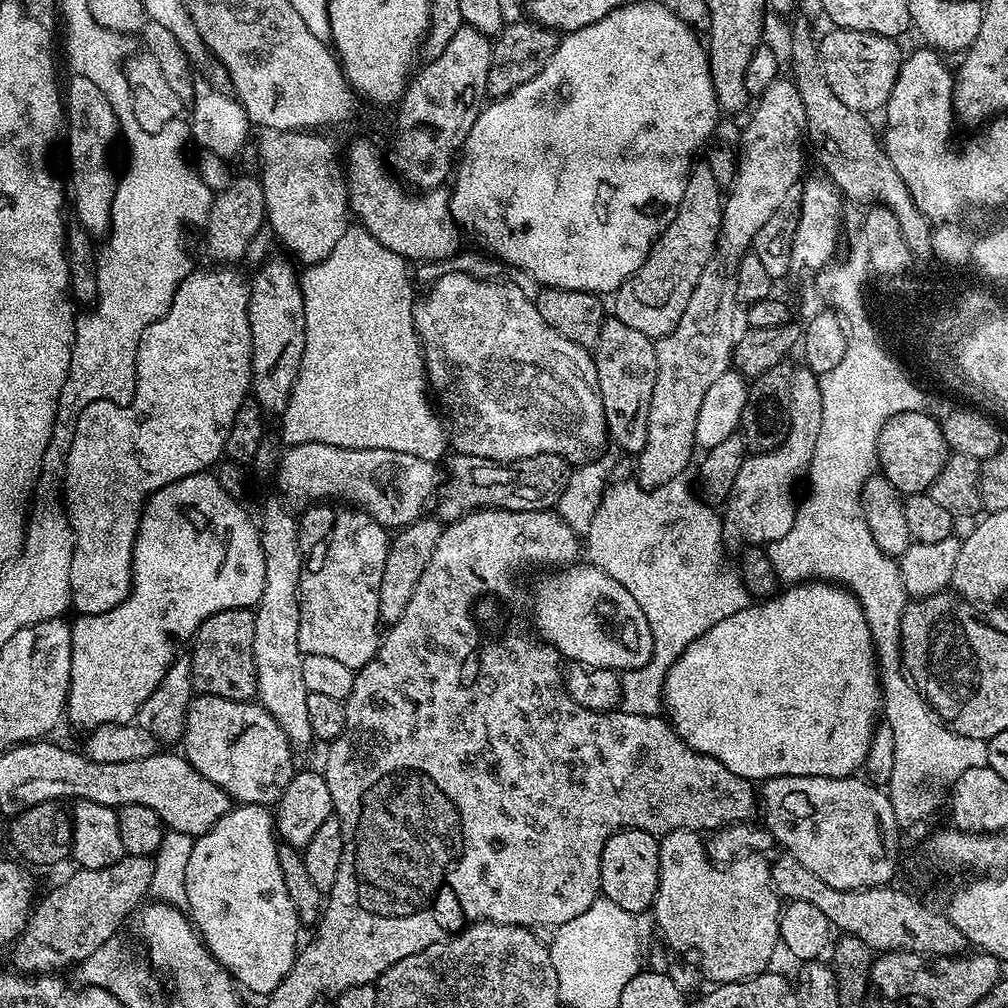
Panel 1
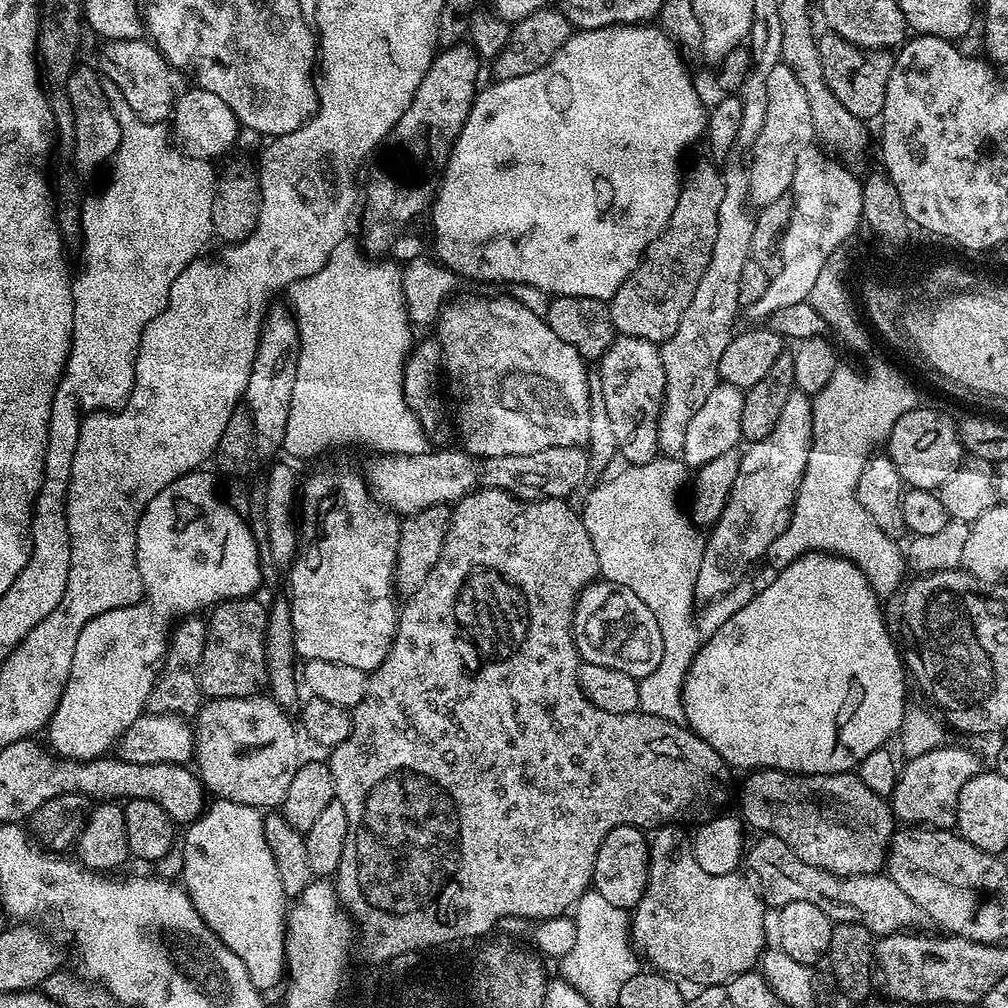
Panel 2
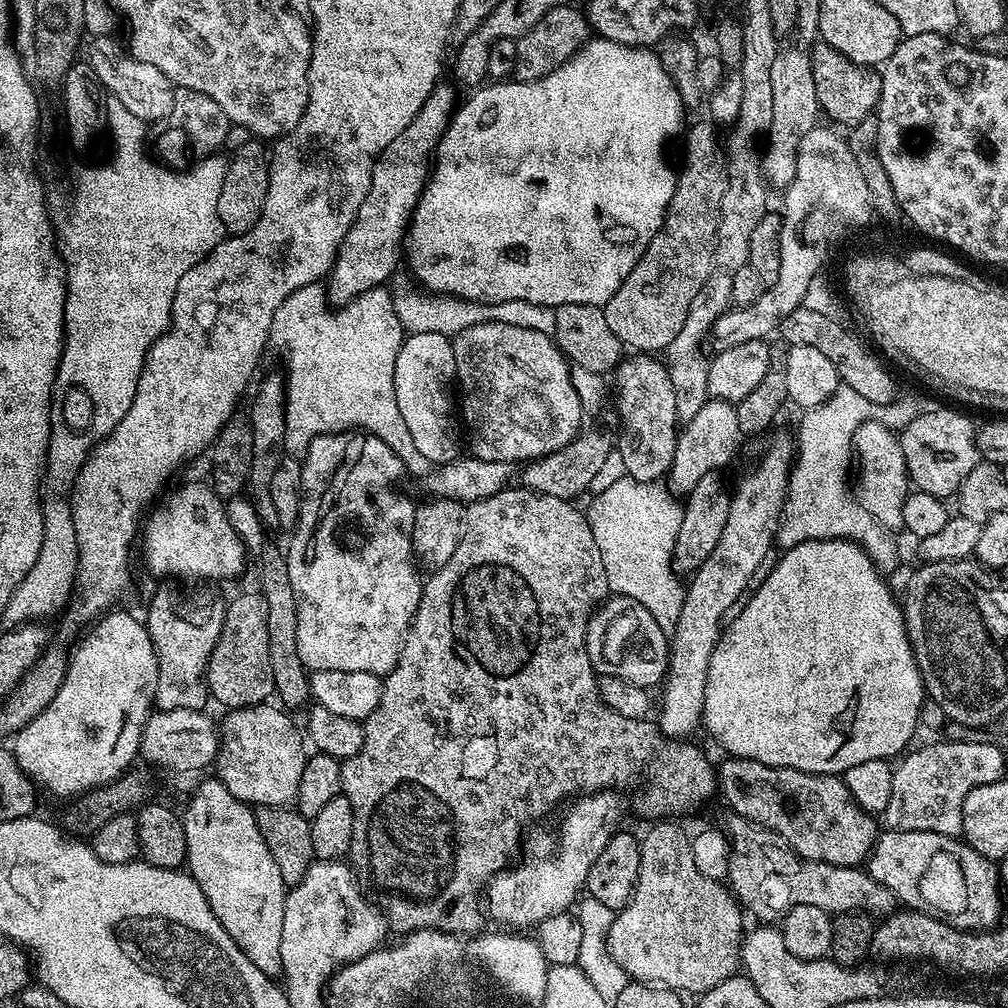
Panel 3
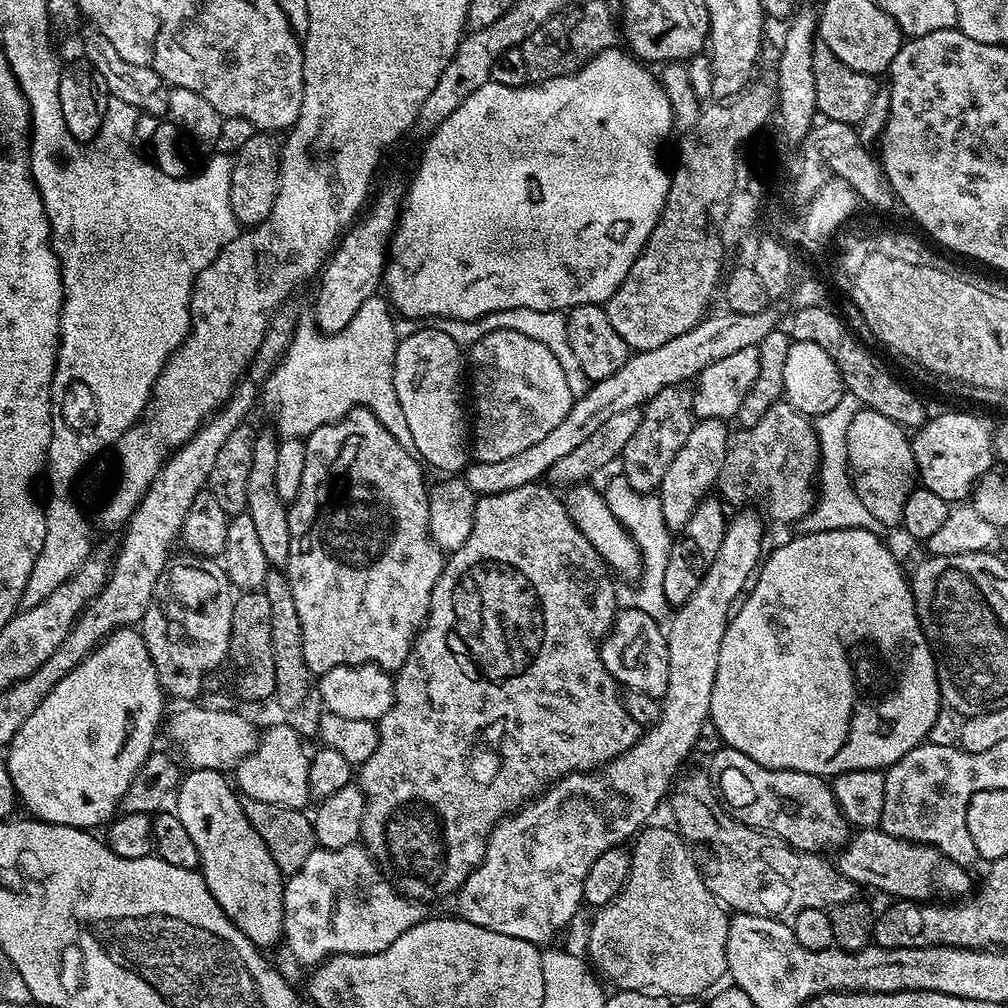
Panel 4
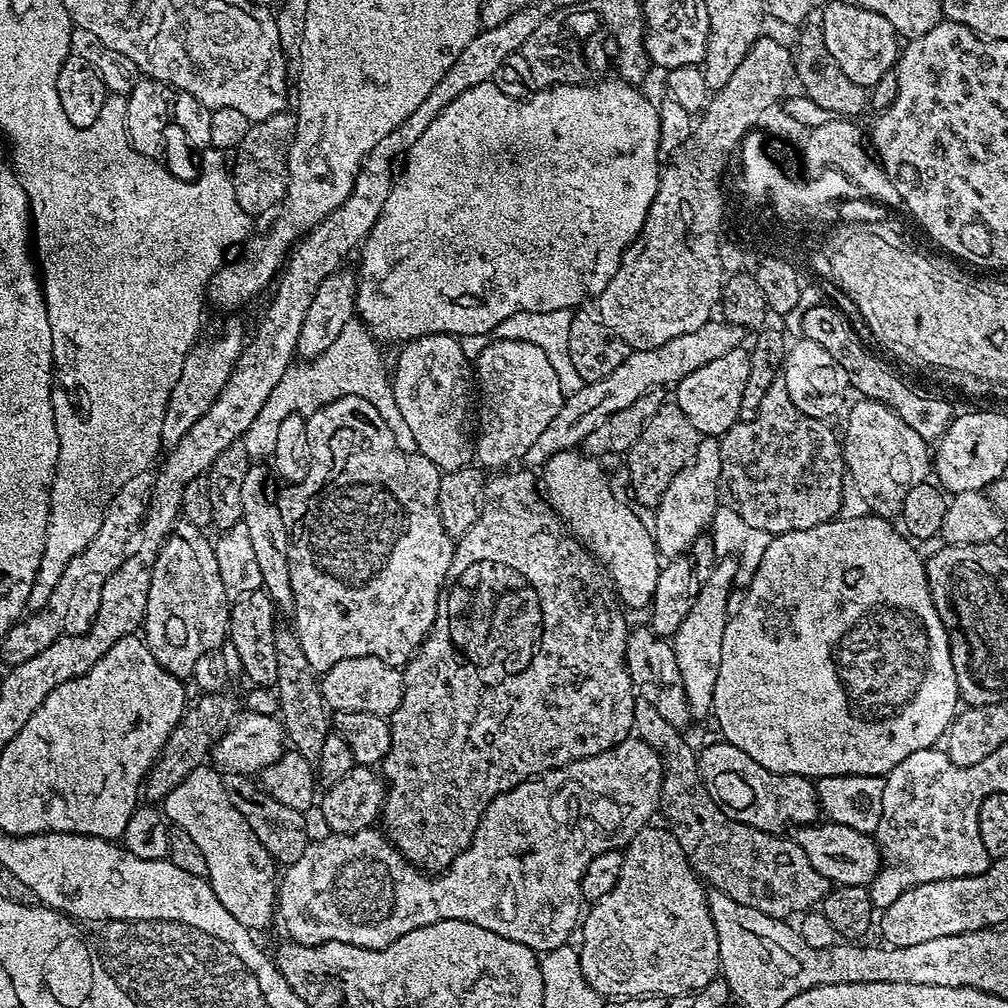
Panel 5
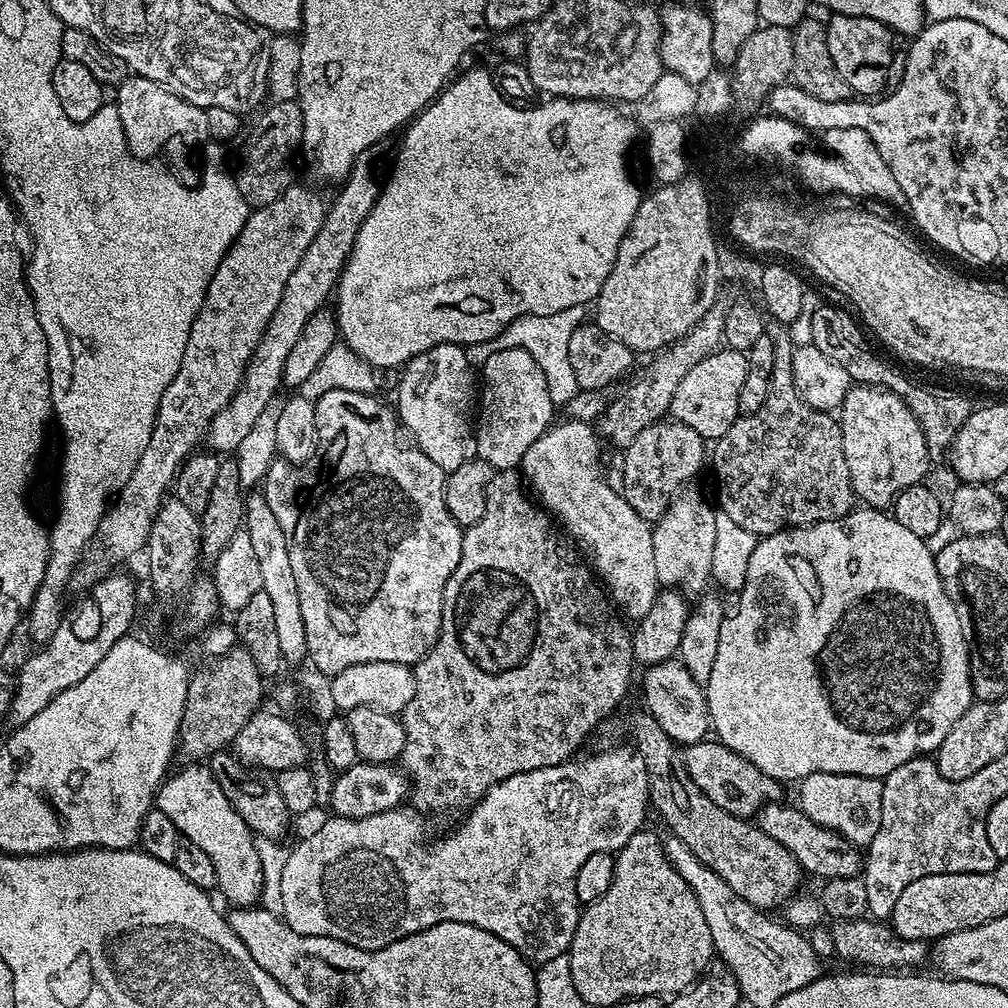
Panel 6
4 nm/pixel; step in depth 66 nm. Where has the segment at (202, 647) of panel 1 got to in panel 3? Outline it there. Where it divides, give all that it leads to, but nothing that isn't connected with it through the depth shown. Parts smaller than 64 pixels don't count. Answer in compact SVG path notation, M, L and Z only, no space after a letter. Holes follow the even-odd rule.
M259 590L253 592L240 592L231 601L227 601L224 610L224 625L222 634L210 654L206 683L213 701L225 704L225 709L249 708L255 704L262 704L273 699L275 688L274 671L270 662L270 633L267 623L269 621L269 607L266 598Z

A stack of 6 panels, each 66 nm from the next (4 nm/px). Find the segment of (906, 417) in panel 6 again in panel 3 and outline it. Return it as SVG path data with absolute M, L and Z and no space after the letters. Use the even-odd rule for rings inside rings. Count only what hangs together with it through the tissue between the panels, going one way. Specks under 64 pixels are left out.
M867 420L860 424L854 441L854 456L858 461L860 477L854 480L856 501L889 532L896 534L904 527L902 506L910 491L908 466L902 454L900 437L891 428L880 424L879 420Z

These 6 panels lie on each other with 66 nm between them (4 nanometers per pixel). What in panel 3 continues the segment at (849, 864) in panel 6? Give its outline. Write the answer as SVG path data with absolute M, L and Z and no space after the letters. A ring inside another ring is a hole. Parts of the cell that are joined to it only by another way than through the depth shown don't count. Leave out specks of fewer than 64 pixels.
M884 830L876 837L876 844L866 861L866 870L870 878L882 882L901 905L917 912L928 912L955 928L991 930L1001 923L1004 900L1000 897L1002 885L997 865L978 854L978 850L965 844L963 839L934 834L930 830Z

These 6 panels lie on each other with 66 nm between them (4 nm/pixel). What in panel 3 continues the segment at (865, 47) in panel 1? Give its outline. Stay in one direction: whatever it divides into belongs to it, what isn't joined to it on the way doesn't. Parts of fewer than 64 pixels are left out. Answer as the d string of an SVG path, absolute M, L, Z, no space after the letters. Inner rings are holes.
M817 39L812 45L811 54L817 102L823 115L829 116L829 118L827 117L829 121L837 120L837 122L832 122L837 125L851 126L877 111L883 84L879 71L863 64L855 64L850 58L843 56L834 46L830 46L822 39Z

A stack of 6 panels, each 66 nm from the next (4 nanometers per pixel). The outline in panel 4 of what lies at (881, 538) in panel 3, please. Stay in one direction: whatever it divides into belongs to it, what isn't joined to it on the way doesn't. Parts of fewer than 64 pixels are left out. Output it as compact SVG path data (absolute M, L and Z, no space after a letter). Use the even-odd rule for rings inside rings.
M845 394L834 409L815 417L814 427L820 443L820 470L818 473L818 499L816 507L798 522L801 533L825 532L839 528L861 528L879 533L882 526L866 506L862 506L862 498L858 498L856 488L852 485L852 473L848 471L848 451L846 450L846 430L850 430L850 422L854 414L861 409L861 404L850 394Z

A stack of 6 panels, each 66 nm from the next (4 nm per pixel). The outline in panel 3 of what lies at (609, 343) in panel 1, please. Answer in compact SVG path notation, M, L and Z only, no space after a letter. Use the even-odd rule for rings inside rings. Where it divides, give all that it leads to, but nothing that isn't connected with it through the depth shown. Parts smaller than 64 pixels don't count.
M628 354L614 369L614 377L620 383L620 393L616 396L616 408L620 411L618 460L620 456L623 471L635 480L659 481L667 477L676 449L678 406L674 382L670 382L667 363L656 359L660 358L652 354Z

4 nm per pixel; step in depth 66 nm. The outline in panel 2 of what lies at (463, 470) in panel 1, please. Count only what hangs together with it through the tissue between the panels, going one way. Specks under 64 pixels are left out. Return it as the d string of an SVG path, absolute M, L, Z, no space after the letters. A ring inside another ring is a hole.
M550 446L550 450L534 450L534 454L501 456L495 461L495 487L520 500L568 500L571 492L590 476L589 454L583 447Z

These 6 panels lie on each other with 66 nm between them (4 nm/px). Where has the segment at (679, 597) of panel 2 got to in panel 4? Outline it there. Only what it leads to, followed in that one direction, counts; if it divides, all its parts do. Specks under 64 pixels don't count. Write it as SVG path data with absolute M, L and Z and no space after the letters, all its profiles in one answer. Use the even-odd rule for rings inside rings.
M623 478L610 481L608 489L604 488L602 493L610 510L616 515L621 526L632 536L633 542L640 548L643 556L643 573L638 580L640 589L636 592L636 600L633 601L632 606L650 614L657 623L665 623L670 616L670 605L664 593L664 575L674 537L662 516L659 499L655 495L639 492Z

